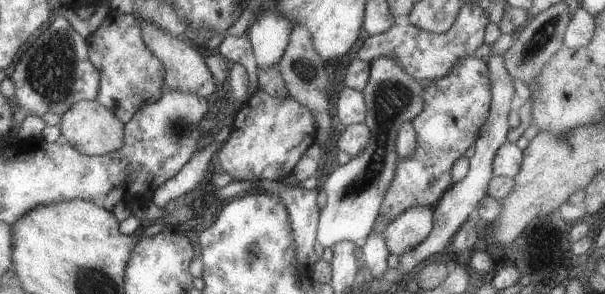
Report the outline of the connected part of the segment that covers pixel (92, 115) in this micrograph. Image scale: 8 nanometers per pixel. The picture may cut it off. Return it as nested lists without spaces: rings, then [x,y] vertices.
[[[84,100],[61,116],[63,140],[69,141],[85,156],[107,155],[121,150],[125,144],[125,123],[117,118],[113,110],[109,110],[98,100]]]

